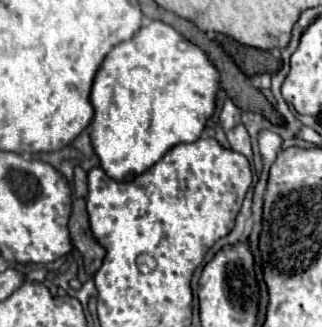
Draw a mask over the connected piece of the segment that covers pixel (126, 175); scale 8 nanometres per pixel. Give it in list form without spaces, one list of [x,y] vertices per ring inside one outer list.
[[[162,21],[144,25],[130,41],[116,45],[106,55],[92,85],[90,101],[94,107],[94,129],[90,135],[102,169],[116,181],[128,181],[144,173],[174,145],[196,141],[216,109],[218,87],[220,71],[204,49],[182,37],[172,25]]]

